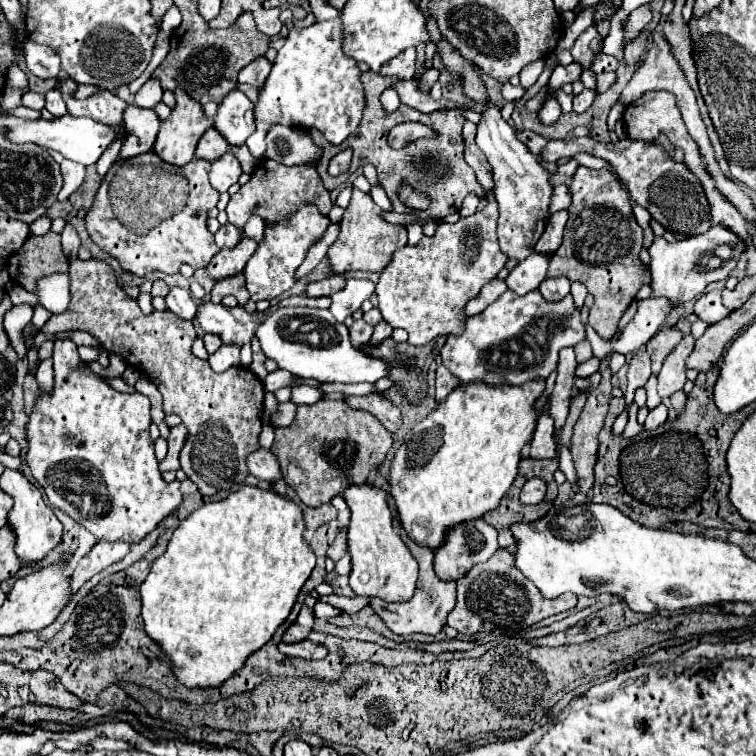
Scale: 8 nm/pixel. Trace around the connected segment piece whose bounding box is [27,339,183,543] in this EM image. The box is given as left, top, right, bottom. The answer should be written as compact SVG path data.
M57 339L55 341L55 351L53 351L53 363L55 363L55 389L51 395L39 395L39 399L35 401L33 413L29 415L29 423L27 423L27 465L31 467L31 473L35 477L35 481L43 487L49 503L61 511L65 511L71 519L75 519L79 525L83 525L87 531L91 531L97 539L101 541L125 541L125 543L137 543L141 541L145 535L149 535L167 515L175 513L183 501L183 495L179 491L179 481L173 483L165 483L161 479L161 471L159 471L159 463L155 459L153 453L153 441L149 437L149 425L151 425L151 417L149 417L149 399L141 393L119 393L115 389L111 389L107 383L103 383L93 371L85 369L79 371L77 365L81 365L83 361L79 359L77 353L77 345L71 339Z

